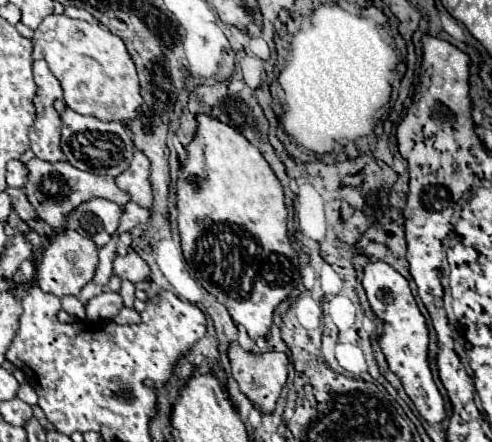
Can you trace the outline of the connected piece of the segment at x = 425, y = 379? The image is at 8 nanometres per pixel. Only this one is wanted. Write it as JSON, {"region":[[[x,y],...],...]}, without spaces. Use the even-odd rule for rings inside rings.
{"region":[[[380,260],[366,264],[362,284],[366,288],[370,306],[374,308],[376,316],[384,322],[380,348],[388,360],[390,370],[400,378],[406,394],[416,404],[422,418],[430,424],[440,424],[446,418],[446,408],[444,408],[444,398],[438,386],[434,384],[432,370],[428,364],[428,326],[426,326],[426,318],[422,316],[410,292],[408,280],[400,272],[396,272],[390,264]]]}

